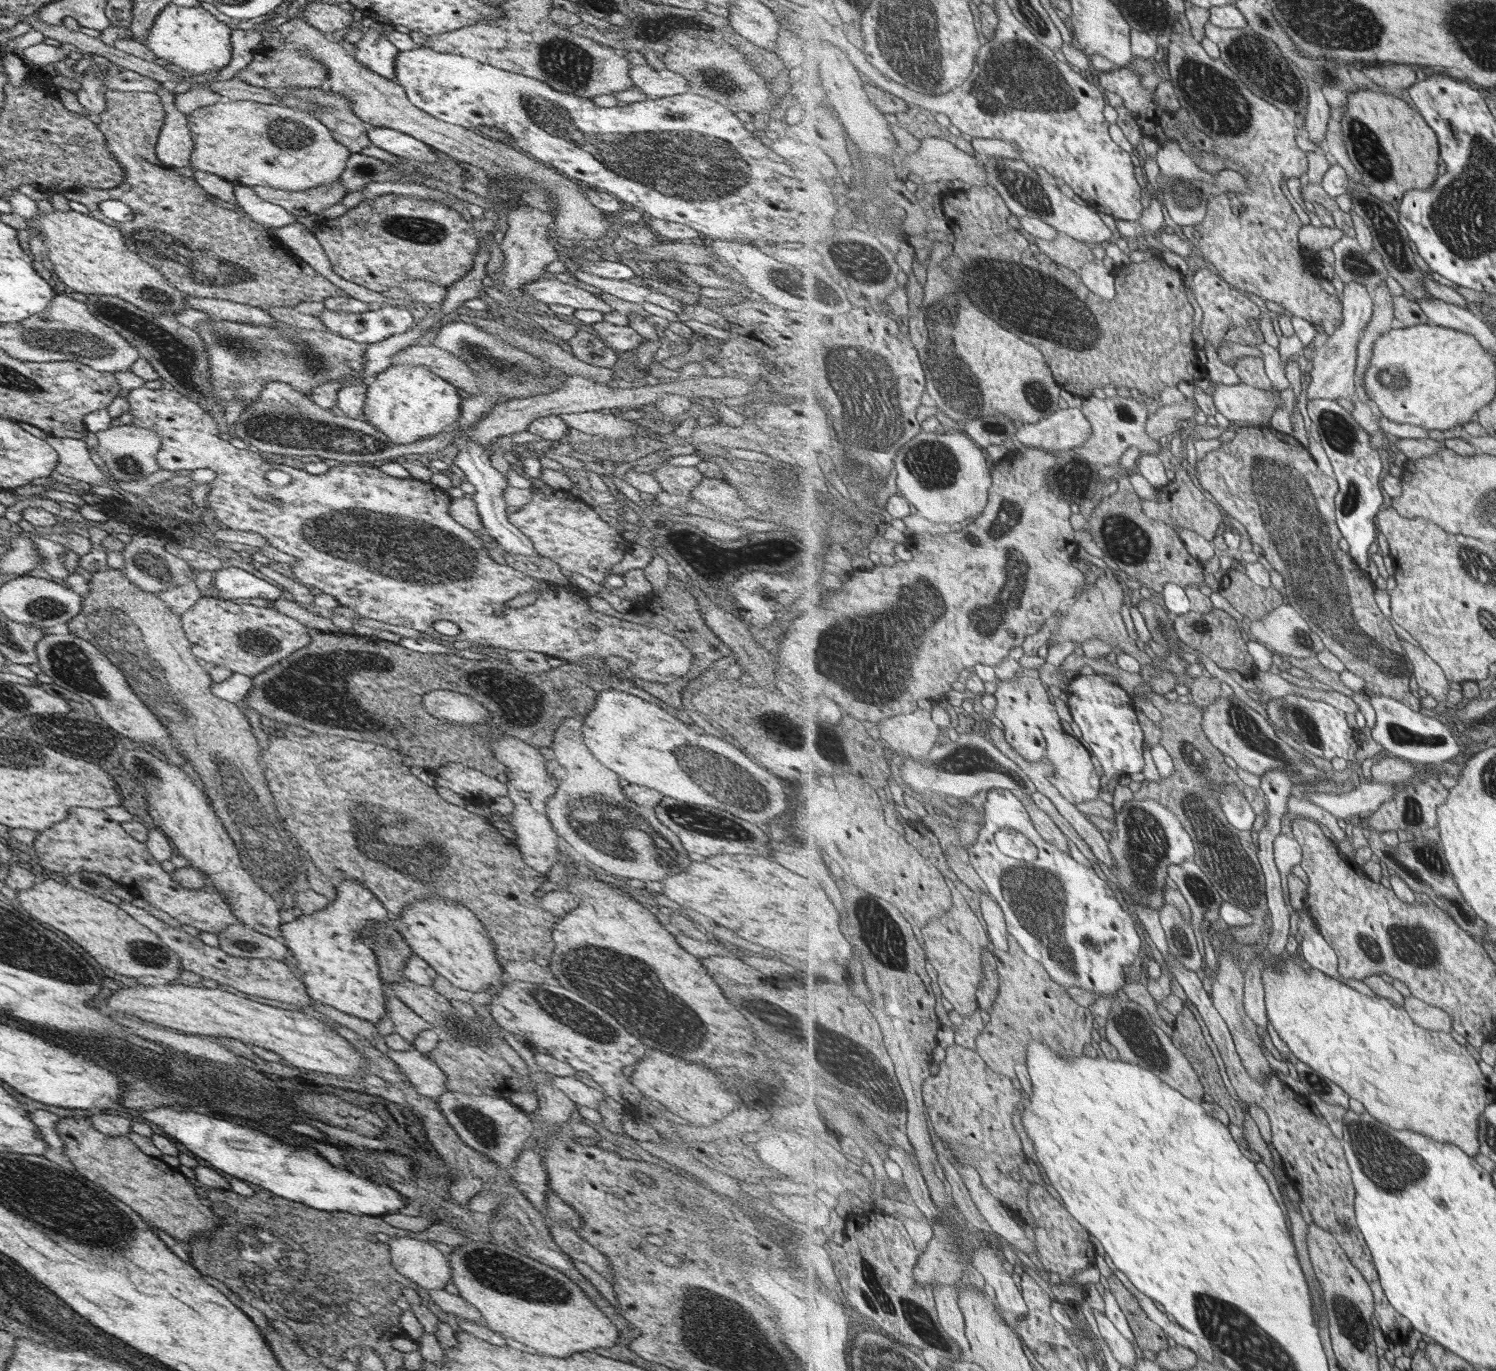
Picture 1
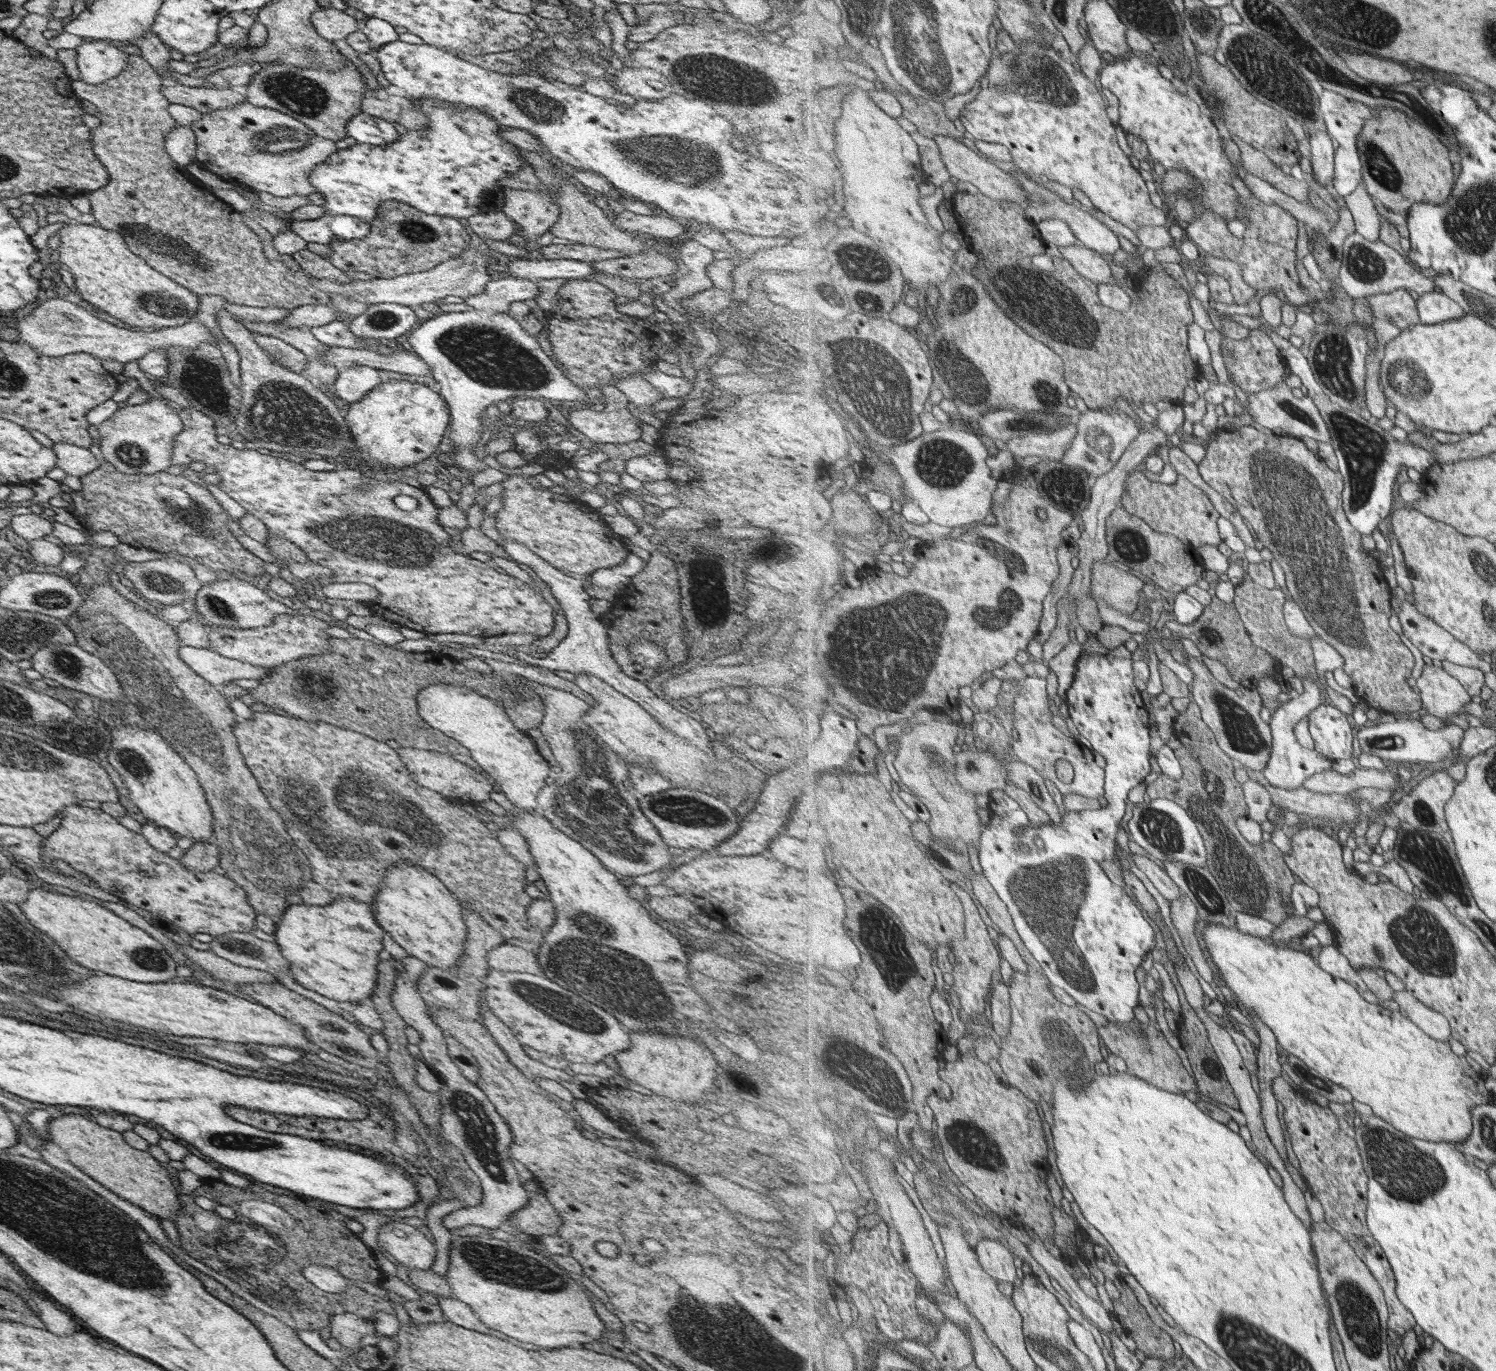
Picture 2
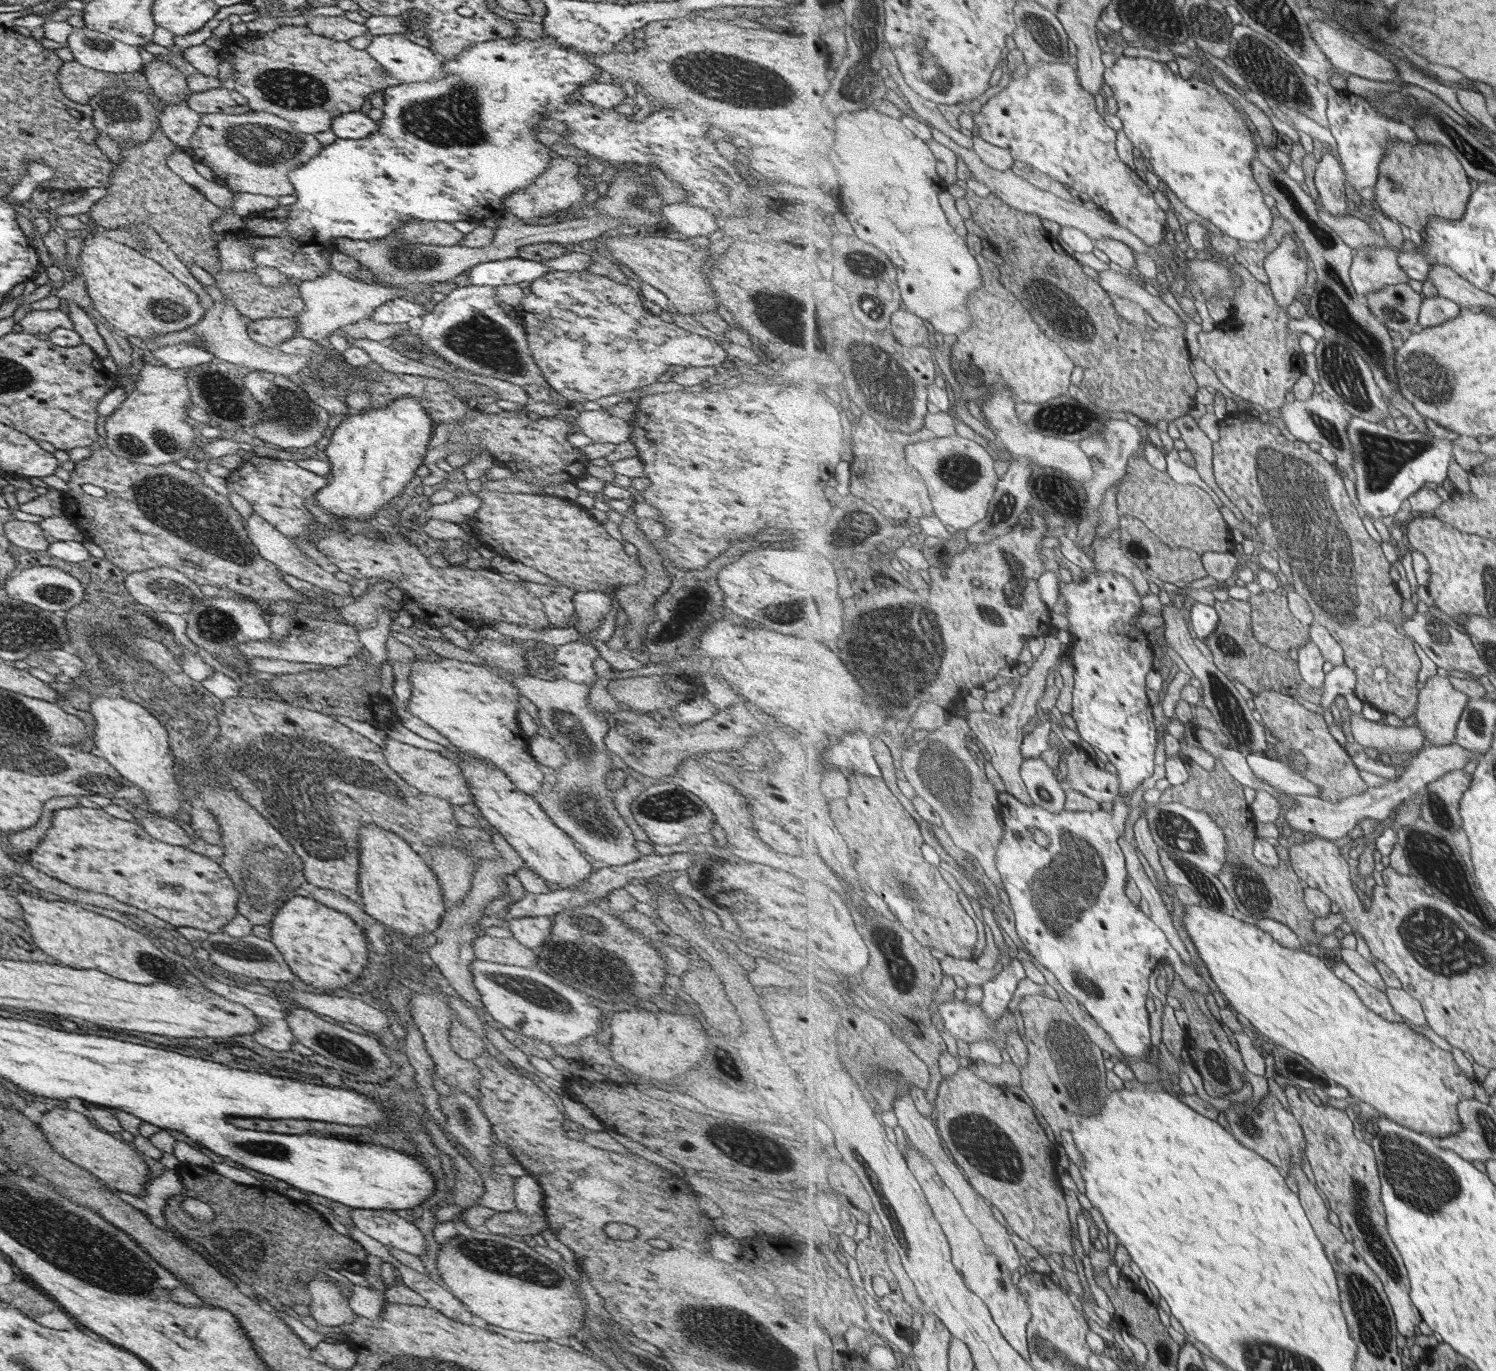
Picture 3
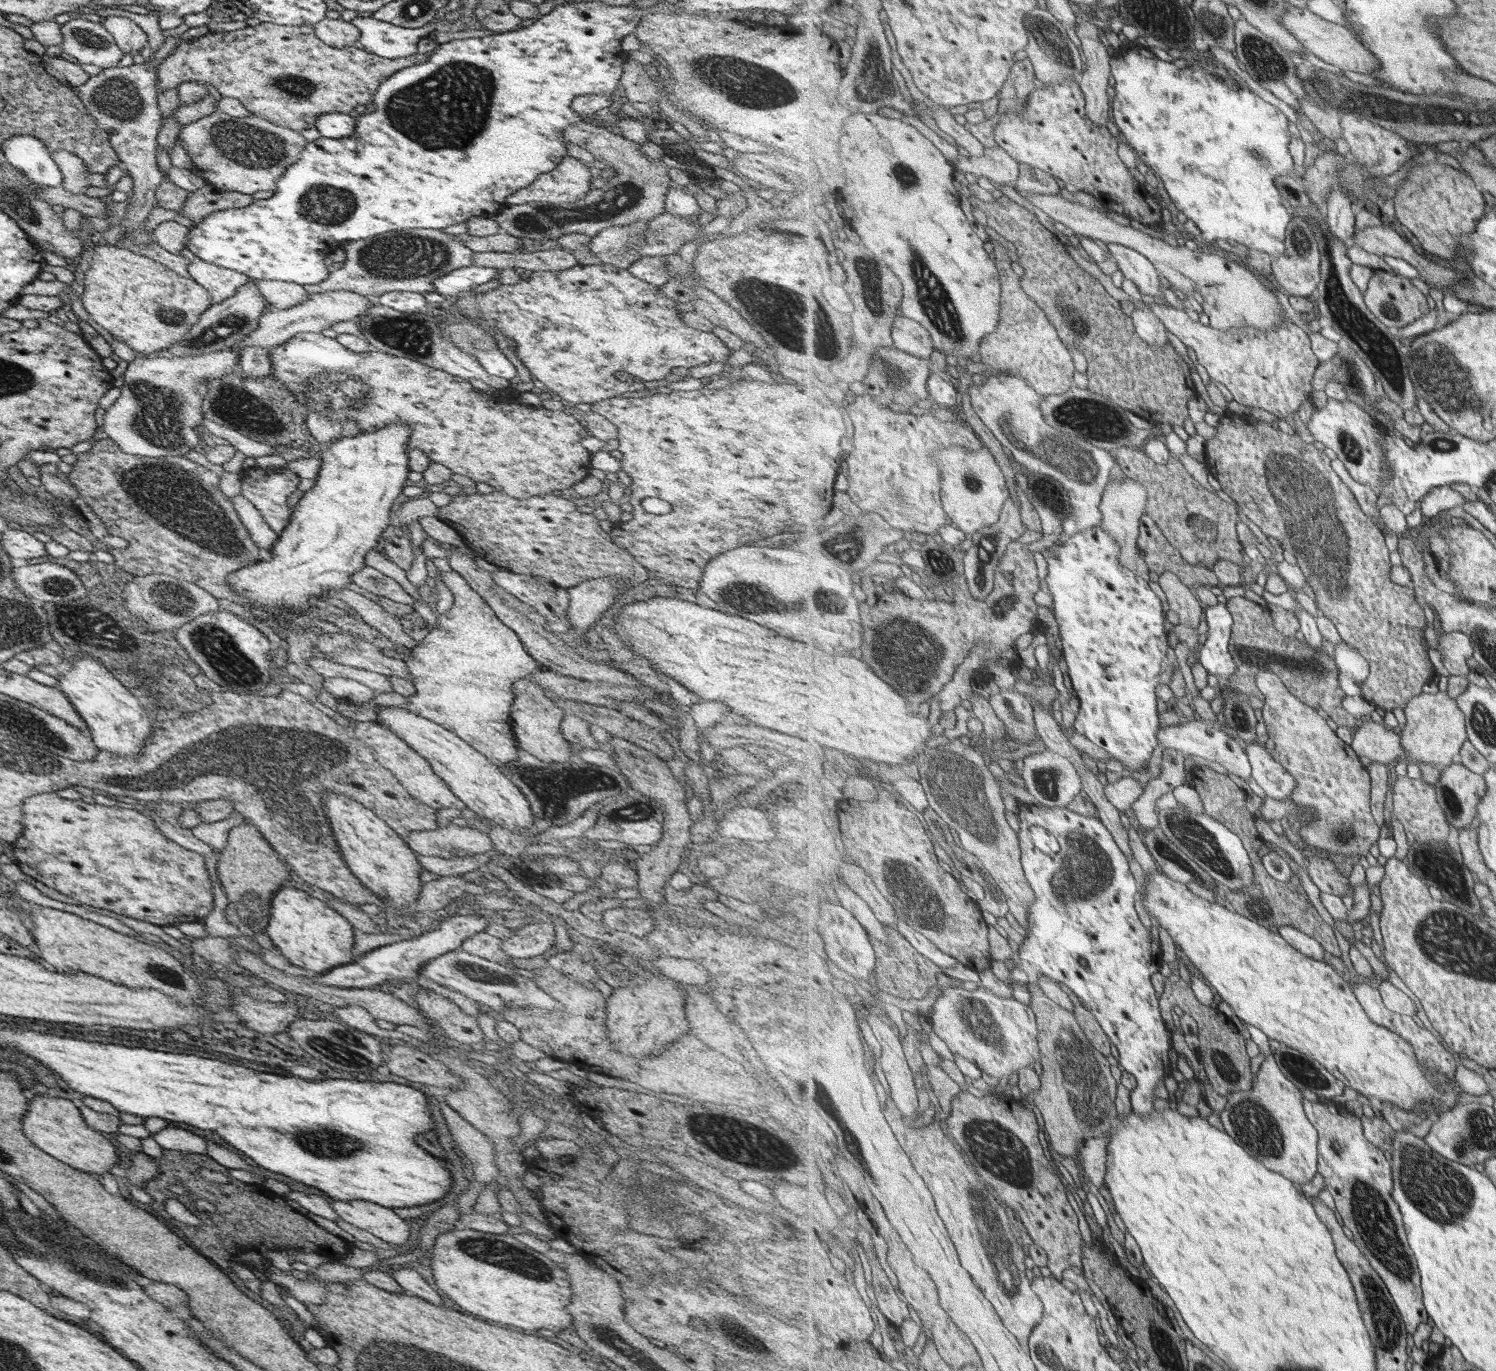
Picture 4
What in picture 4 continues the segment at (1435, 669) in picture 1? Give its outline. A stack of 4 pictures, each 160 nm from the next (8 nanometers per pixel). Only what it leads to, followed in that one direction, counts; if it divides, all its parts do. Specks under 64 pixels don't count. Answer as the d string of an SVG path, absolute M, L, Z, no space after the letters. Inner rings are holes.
M1448 691L1437 693L1423 693L1411 699L1405 709L1406 725L1401 730L1402 745L1406 750L1405 756L1421 762L1439 764L1446 768L1458 761L1461 748L1468 739L1468 727L1464 711L1460 709L1455 698L1449 696Z

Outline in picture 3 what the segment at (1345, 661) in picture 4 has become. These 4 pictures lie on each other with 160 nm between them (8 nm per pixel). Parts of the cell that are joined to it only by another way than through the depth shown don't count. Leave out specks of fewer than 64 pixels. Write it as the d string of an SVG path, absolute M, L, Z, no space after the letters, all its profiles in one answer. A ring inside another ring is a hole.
M1345 662L1340 666L1333 666L1332 669L1325 673L1325 682L1323 682L1323 698L1321 704L1317 706L1326 708L1337 696L1345 694L1356 694L1356 688L1359 684L1359 676L1355 668L1351 668Z

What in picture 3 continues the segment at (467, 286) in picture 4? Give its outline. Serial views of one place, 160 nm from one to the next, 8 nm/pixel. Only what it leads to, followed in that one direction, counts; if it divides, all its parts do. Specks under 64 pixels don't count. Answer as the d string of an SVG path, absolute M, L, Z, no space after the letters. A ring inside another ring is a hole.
M507 258L472 266L462 274L459 280L463 285L472 286L499 286L499 284L517 284L518 282L531 282L547 271L548 266L543 266L535 258L523 260L522 258Z

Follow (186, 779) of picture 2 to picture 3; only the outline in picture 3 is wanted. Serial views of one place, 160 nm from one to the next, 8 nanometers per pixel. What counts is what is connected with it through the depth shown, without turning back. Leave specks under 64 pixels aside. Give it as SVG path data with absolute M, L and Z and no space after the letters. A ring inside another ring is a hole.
M95 695L89 702L89 710L95 721L93 730L96 754L104 758L125 780L133 783L143 792L143 804L151 814L165 816L173 820L173 814L183 808L187 810L187 804L181 797L181 789L176 782L176 776L172 773L173 757L170 755L168 746L168 734L165 734L164 727L158 723L142 706L135 702L127 702L123 698L106 698L102 695Z

